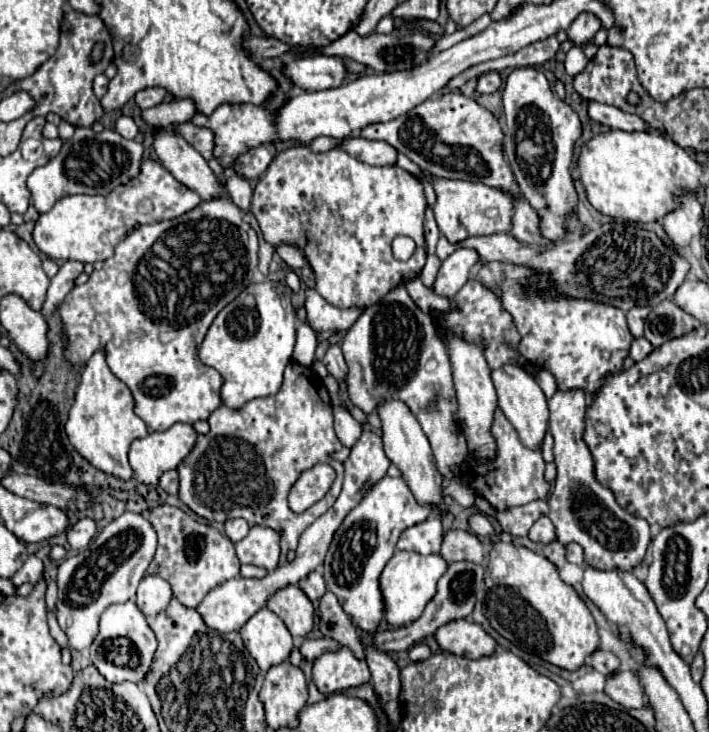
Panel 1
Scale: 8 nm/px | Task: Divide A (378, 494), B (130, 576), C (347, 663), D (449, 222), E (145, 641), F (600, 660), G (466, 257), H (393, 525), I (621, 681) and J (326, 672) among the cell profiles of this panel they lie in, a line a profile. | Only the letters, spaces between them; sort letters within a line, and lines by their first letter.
A H
B
C J
D
E
F
G
I

